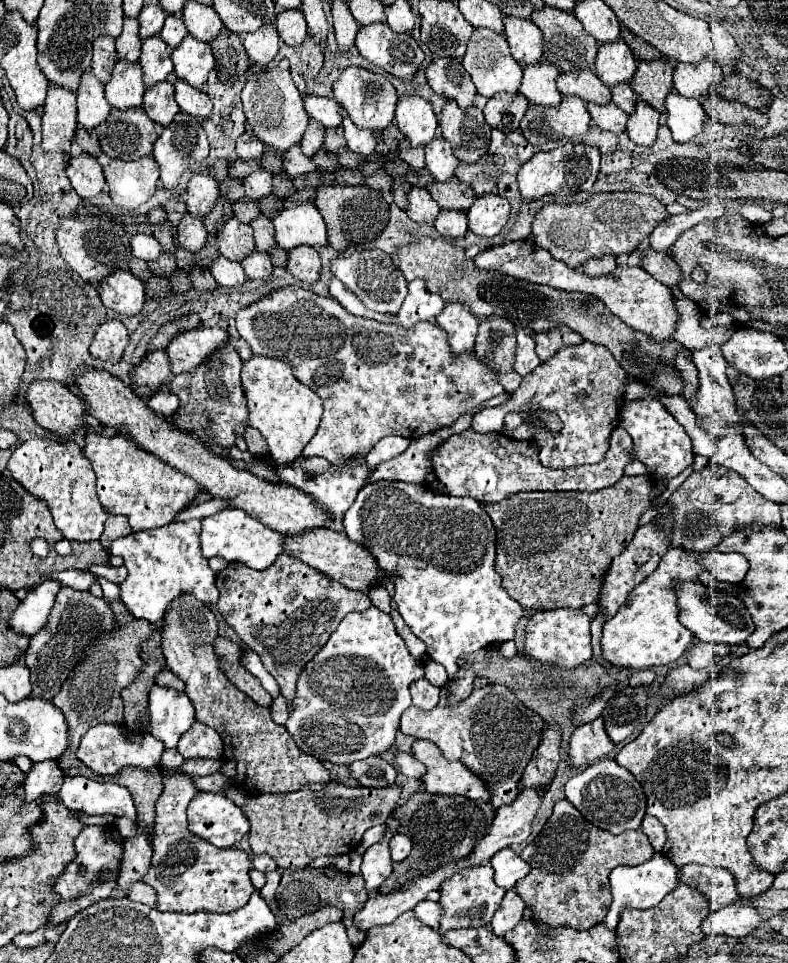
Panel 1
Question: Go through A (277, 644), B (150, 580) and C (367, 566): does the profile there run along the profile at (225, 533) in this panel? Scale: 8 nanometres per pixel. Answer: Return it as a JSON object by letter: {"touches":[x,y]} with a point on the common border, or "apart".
{"A":{"touches":[255,568]},"B":{"touches":[200,541]},"C":{"touches":[284,543]}}

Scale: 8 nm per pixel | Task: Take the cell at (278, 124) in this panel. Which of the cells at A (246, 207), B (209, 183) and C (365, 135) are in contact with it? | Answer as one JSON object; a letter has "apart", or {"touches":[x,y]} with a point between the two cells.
{"A":"apart","B":"apart","C":"apart"}

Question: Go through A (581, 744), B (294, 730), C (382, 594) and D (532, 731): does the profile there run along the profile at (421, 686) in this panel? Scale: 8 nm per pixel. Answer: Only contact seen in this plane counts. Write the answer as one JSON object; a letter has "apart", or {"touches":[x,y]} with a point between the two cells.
{"A":"apart","B":{"touches":[409,688]},"C":"apart","D":{"touches":[423,709]}}

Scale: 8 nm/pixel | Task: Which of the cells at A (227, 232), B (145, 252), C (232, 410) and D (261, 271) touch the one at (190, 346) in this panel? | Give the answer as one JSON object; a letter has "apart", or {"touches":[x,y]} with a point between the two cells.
{"A":"apart","B":"apart","C":{"touches":[201,362]},"D":"apart"}

